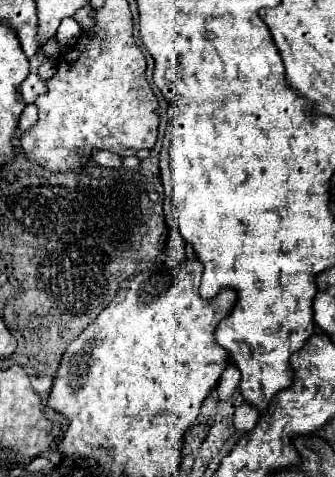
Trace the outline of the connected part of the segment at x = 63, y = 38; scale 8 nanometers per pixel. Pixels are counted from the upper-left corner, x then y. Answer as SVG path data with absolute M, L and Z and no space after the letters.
M68 17L60 23L58 27L58 33L56 33L56 39L58 39L58 45L60 45L60 53L68 51L72 45L78 43L78 35L80 35L80 25Z

